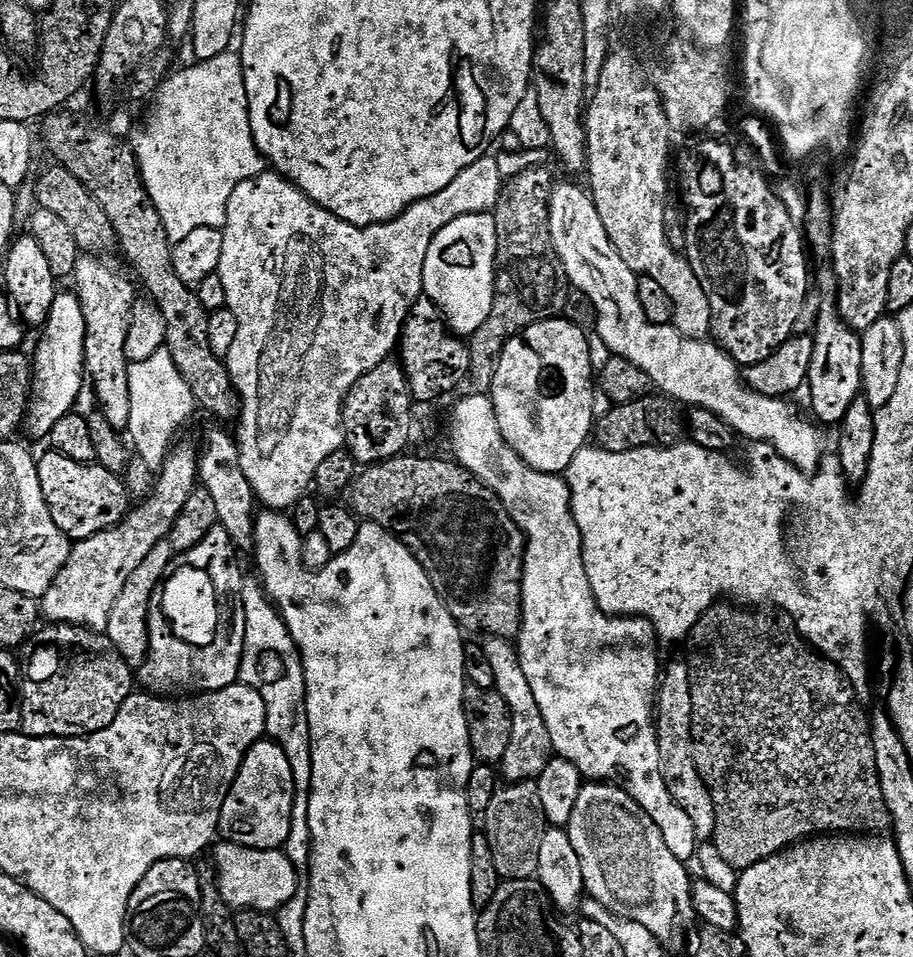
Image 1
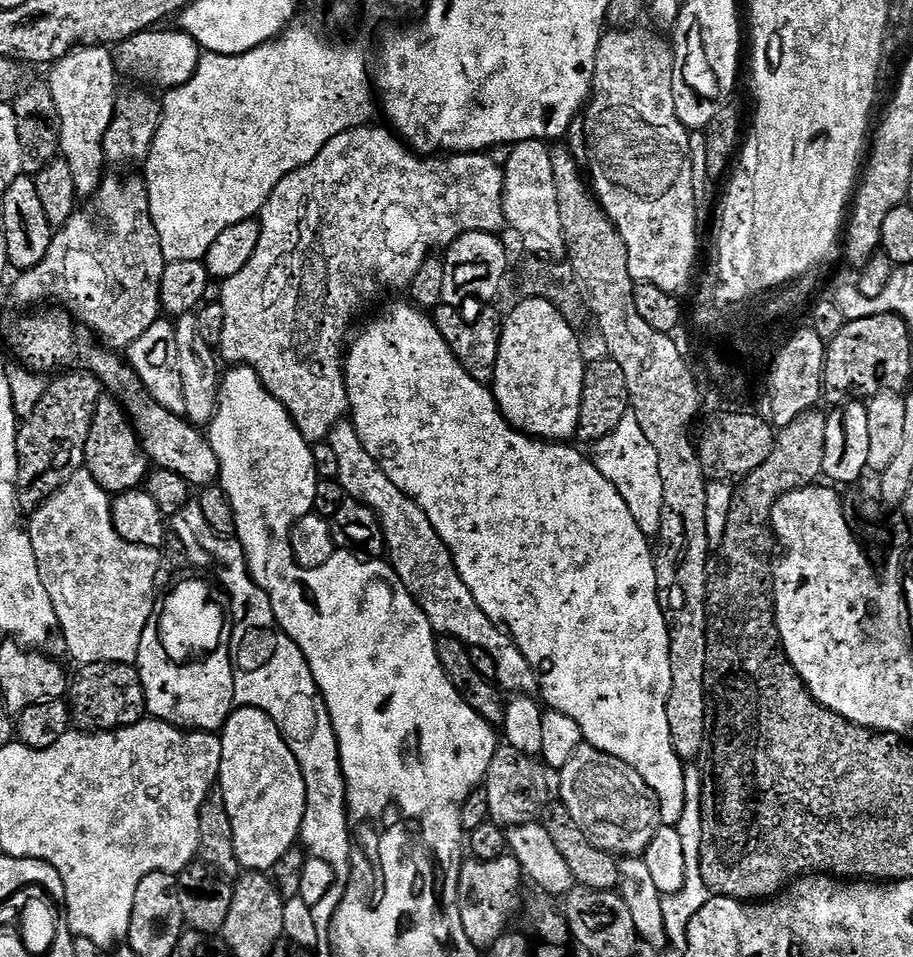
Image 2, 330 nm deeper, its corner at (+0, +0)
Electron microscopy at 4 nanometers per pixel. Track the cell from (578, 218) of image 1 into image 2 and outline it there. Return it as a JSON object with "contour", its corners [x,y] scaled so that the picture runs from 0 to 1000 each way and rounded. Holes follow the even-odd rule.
{"contour":[[[573,146],[556,160],[552,177],[552,229],[555,237],[570,246],[579,264],[591,270],[619,266],[616,232],[611,228],[611,203],[607,194],[607,173],[601,152],[595,146]]]}

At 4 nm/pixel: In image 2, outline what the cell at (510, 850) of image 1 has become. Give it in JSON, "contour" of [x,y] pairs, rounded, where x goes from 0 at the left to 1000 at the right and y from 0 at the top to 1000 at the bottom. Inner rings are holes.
{"contour":[[[555,780],[544,781],[541,792],[535,801],[535,809],[530,812],[528,825],[535,831],[535,852],[538,860],[551,863],[553,866],[562,865],[565,861],[581,861],[588,856],[587,853],[597,847],[600,832],[600,815],[596,812],[598,803],[586,790],[577,790],[567,784]]]}

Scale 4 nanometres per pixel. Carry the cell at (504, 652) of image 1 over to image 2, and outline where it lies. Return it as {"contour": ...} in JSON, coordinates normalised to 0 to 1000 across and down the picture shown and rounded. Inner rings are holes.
{"contour":[[[384,441],[366,444],[357,463],[366,470],[370,483],[368,501],[377,509],[378,519],[402,527],[416,543],[416,552],[421,555],[423,584],[436,600],[440,612],[445,612],[447,620],[456,627],[456,632],[467,642],[474,660],[482,665],[502,667],[514,677],[532,679],[532,683],[541,688],[542,714],[553,724],[586,724],[589,708],[581,692],[576,692],[572,679],[567,679],[551,655],[542,652],[524,633],[524,629],[519,629],[519,621],[510,617],[510,608],[506,608],[497,591],[495,578],[486,569],[484,562],[480,562],[475,550],[471,550],[471,541],[462,537],[455,522],[436,512],[436,508],[427,504],[427,499],[423,499],[414,483],[405,479],[401,466],[396,466],[396,458],[392,458],[392,449],[388,444]]]}

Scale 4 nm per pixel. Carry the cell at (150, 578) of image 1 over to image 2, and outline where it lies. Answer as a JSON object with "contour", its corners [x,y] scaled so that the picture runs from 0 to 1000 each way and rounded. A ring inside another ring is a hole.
{"contour":[[[95,491],[82,493],[34,539],[35,544],[30,544],[28,551],[37,571],[37,583],[42,583],[42,600],[46,600],[46,612],[50,612],[50,621],[55,621],[66,651],[64,660],[67,666],[70,664],[76,683],[88,696],[107,692],[148,695],[156,662],[173,634],[171,597],[175,594],[176,578],[169,573],[147,571],[125,554],[119,515],[103,504]]]}

